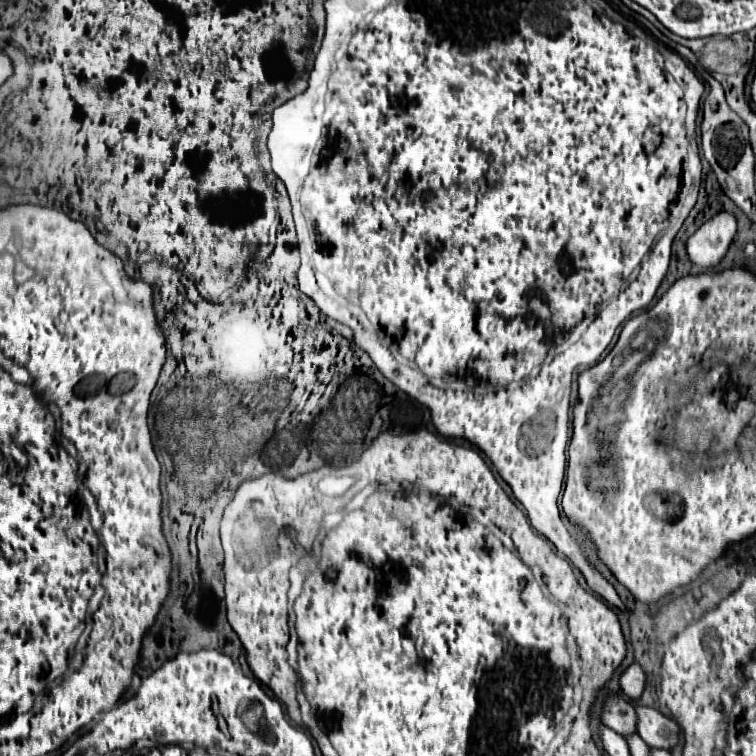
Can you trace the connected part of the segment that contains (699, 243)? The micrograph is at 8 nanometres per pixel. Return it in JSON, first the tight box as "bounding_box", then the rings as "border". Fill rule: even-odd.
{"bounding_box":[687,212,737,270],"border":[[[725,212],[717,214],[707,224],[703,224],[687,240],[687,254],[691,264],[703,266],[703,270],[719,266],[733,242],[735,228],[737,228],[735,218]]]}

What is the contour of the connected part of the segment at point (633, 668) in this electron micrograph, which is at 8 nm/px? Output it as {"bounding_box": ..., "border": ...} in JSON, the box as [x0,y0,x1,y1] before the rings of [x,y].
{"bounding_box":[619,664,645,698],"border":[[[631,664],[627,670],[623,670],[623,674],[619,676],[619,686],[629,698],[639,698],[645,688],[645,674],[641,666]]]}

